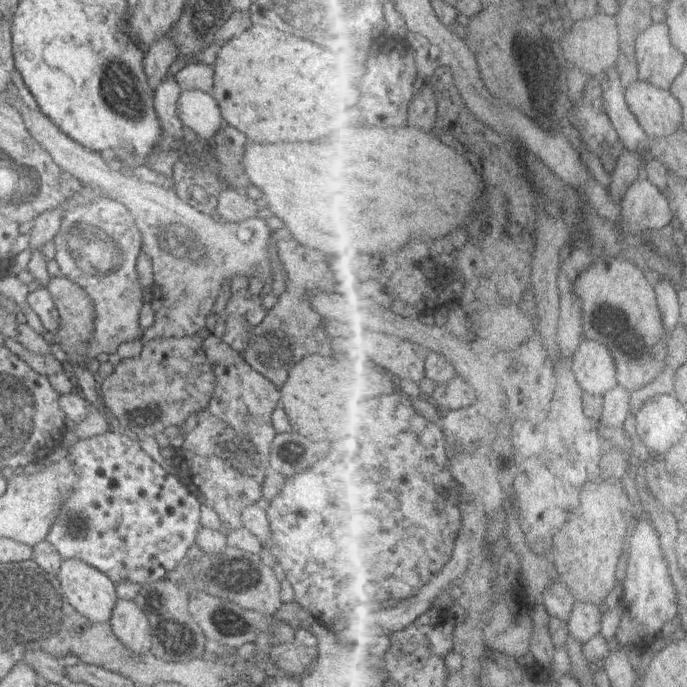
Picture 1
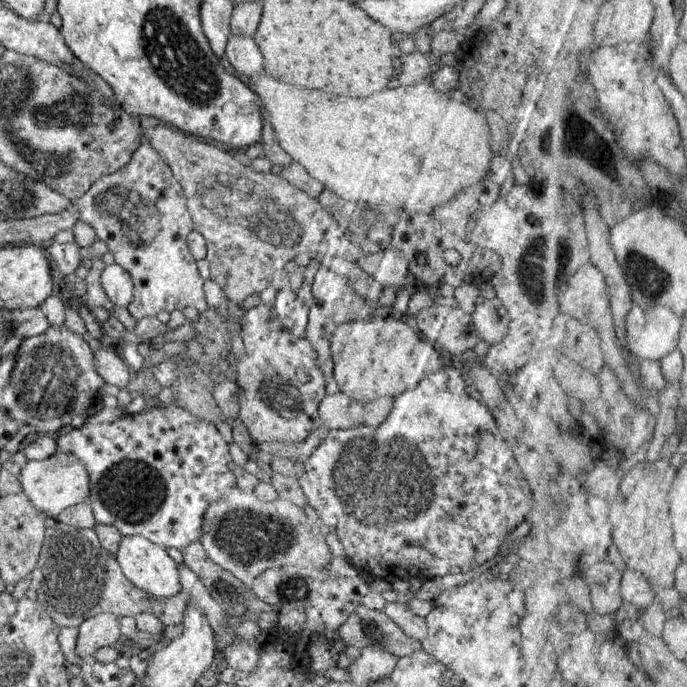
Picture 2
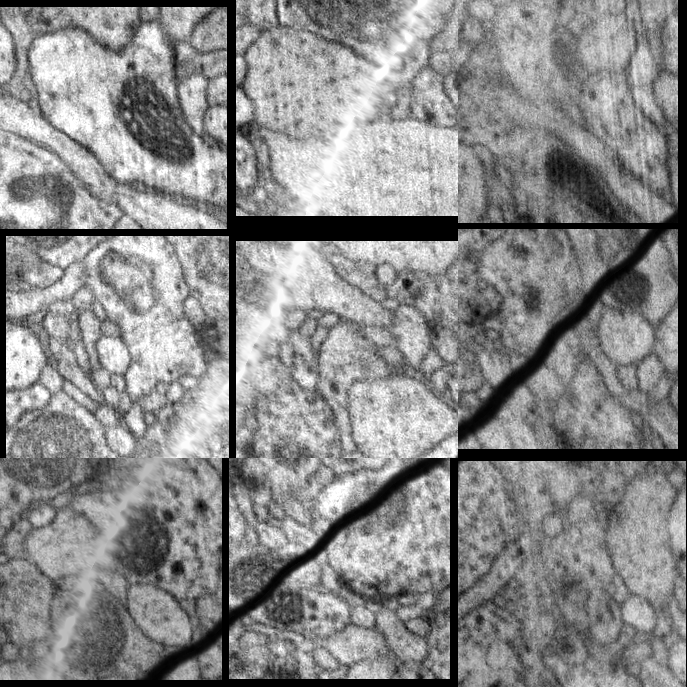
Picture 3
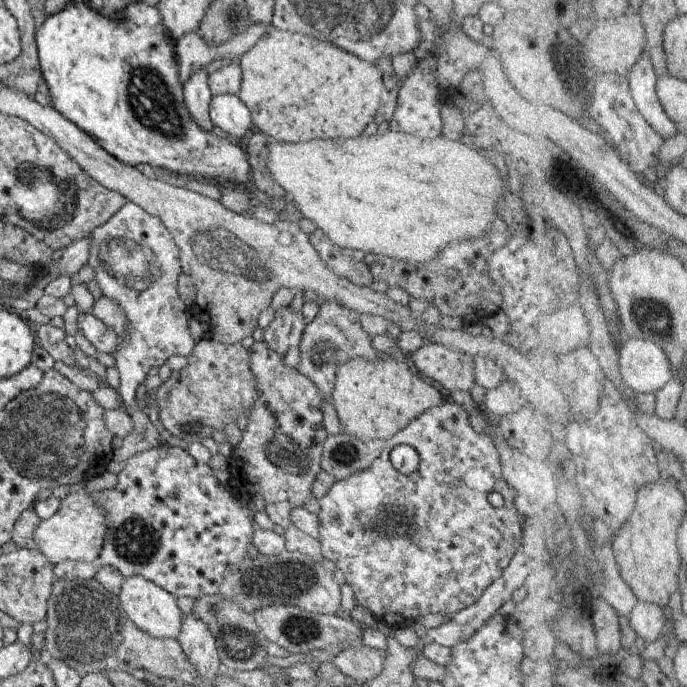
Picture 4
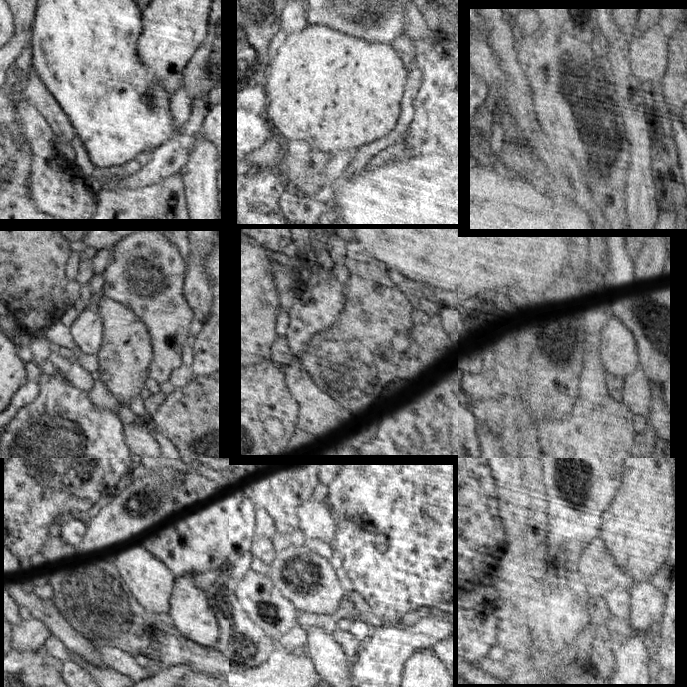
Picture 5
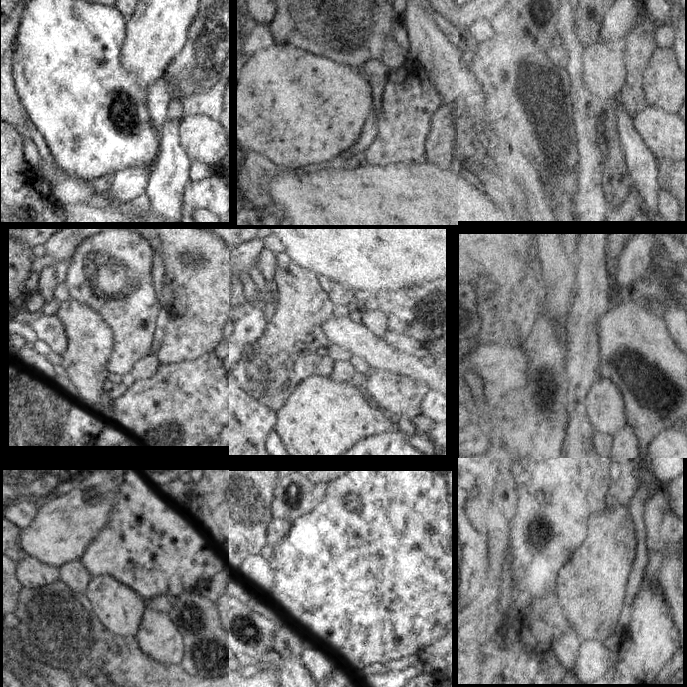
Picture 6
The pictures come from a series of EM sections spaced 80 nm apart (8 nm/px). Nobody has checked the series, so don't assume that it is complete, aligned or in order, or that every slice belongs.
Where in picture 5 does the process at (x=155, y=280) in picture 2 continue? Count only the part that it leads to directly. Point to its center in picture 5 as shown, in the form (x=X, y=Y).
(x=148, y=274)

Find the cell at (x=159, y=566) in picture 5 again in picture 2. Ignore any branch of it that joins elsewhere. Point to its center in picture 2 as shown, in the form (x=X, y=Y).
(x=149, y=566)

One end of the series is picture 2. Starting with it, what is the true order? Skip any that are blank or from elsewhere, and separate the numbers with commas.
2, 3, 4, 1, 6, 5

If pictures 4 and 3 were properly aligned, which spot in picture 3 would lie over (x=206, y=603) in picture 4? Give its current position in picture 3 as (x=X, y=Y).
(x=213, y=603)

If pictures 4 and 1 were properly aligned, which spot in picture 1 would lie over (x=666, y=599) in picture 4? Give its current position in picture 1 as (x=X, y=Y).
(x=601, y=602)

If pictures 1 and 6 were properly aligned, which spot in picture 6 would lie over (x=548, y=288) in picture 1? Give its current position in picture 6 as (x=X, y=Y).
(x=558, y=328)

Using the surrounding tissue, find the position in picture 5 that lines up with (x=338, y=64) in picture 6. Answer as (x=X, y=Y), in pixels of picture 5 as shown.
(x=368, y=48)

